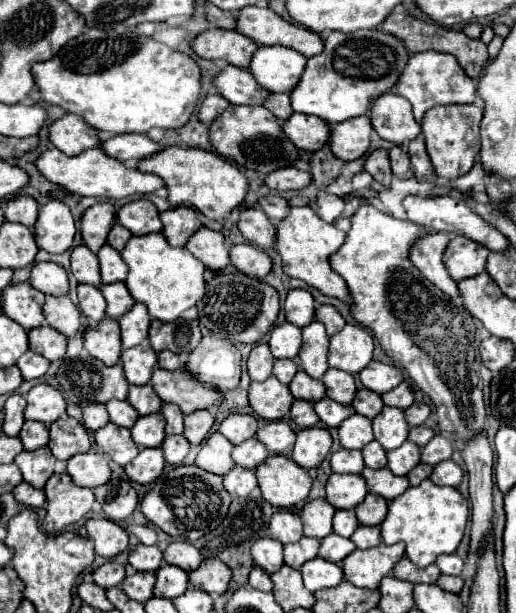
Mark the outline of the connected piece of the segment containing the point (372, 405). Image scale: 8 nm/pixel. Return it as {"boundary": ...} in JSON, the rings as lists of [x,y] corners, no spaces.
{"boundary":[[[358,389],[356,397],[352,401],[352,407],[358,415],[374,419],[380,413],[380,409],[384,407],[384,403],[382,403],[382,397],[378,393],[368,391],[368,389]]]}

